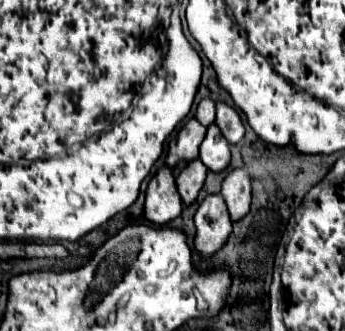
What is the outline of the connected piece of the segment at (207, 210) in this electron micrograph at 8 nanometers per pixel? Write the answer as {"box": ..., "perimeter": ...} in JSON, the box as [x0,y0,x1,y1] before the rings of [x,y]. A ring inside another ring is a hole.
{"box":[194,194,232,260],"perimeter":[[[212,194],[200,204],[194,216],[194,224],[194,250],[202,260],[210,260],[218,250],[222,250],[232,232],[232,222],[220,194]]]}

